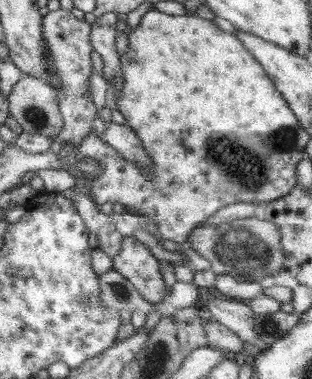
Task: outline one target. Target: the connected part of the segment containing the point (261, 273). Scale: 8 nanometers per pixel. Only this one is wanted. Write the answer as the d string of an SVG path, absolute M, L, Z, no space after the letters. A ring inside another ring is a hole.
M262 214L217 226L199 225L193 230L189 243L192 249L212 263L211 269L218 275L232 275L241 283L262 283L269 275L279 271L287 261L279 224L273 220L267 220Z

